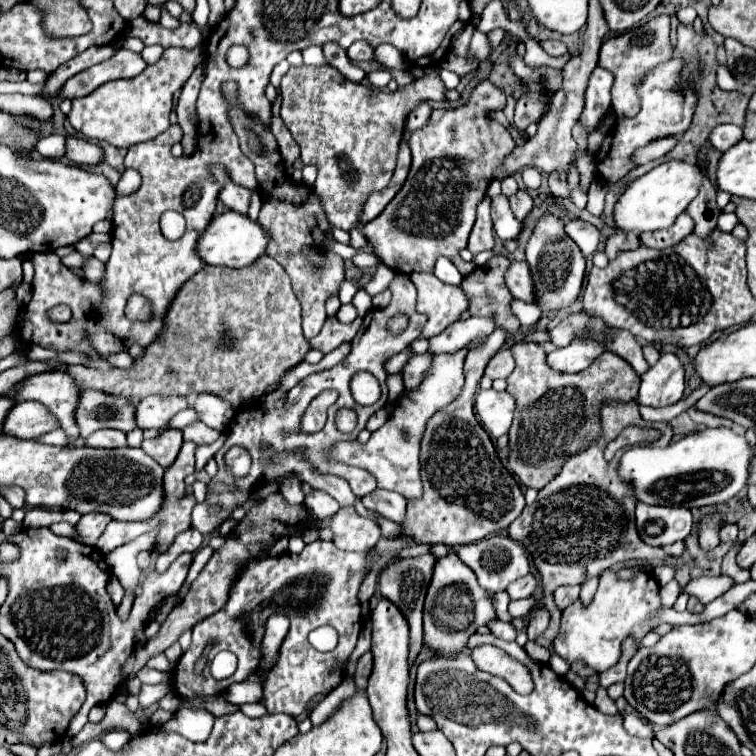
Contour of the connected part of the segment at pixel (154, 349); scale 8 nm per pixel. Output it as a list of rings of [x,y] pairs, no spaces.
[[[264,257],[264,259],[258,259],[256,263],[252,263],[252,267],[244,267],[240,271],[236,269],[228,269],[228,267],[210,267],[206,265],[204,269],[200,269],[192,279],[188,279],[180,291],[176,293],[176,297],[172,299],[166,315],[164,315],[164,331],[162,335],[156,337],[156,341],[148,347],[144,347],[144,355],[134,359],[134,365],[132,369],[112,369],[112,371],[102,371],[102,369],[96,369],[96,367],[84,367],[84,365],[68,365],[68,367],[54,367],[50,365],[52,369],[68,369],[68,373],[72,373],[76,377],[76,381],[84,387],[84,389],[98,389],[98,391],[106,391],[106,393],[112,393],[112,395],[120,395],[120,397],[128,397],[132,401],[138,401],[138,399],[144,399],[144,395],[154,395],[154,393],[164,393],[164,395],[186,395],[186,397],[194,397],[198,393],[210,393],[210,395],[216,395],[220,399],[226,399],[228,403],[232,403],[234,407],[244,407],[248,403],[254,403],[258,401],[262,395],[268,393],[268,389],[278,389],[280,385],[280,379],[284,377],[284,373],[288,373],[292,367],[296,367],[298,363],[304,361],[306,353],[310,351],[310,343],[304,339],[302,335],[302,307],[290,287],[290,279],[286,277],[286,271],[272,259],[272,257]]]

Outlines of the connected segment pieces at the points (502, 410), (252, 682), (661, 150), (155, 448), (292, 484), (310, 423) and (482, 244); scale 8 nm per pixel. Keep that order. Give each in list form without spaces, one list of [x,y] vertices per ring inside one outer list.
[[[494,389],[488,391],[478,391],[476,393],[476,415],[488,435],[496,441],[500,435],[508,433],[512,425],[512,415],[514,415],[514,399],[506,391],[498,393]]]
[[[252,675],[248,681],[244,683],[234,683],[230,685],[230,689],[226,691],[226,701],[234,703],[234,705],[242,705],[242,703],[258,703],[262,697],[262,677],[260,675]]]
[[[662,137],[662,139],[656,139],[656,141],[648,143],[646,147],[640,147],[638,151],[634,151],[632,163],[634,163],[634,165],[642,165],[642,163],[648,163],[648,161],[660,159],[660,157],[666,155],[674,145],[676,145],[676,137]]]
[[[164,429],[154,439],[142,441],[142,451],[150,455],[154,461],[158,461],[164,469],[168,469],[182,447],[182,431],[180,429]]]
[[[288,477],[280,483],[280,491],[282,495],[290,501],[290,503],[304,503],[304,491],[302,491],[302,481],[298,477]]]
[[[324,391],[320,393],[310,405],[308,405],[308,411],[304,413],[304,419],[302,419],[302,431],[320,431],[326,423],[326,417],[328,417],[328,407],[336,401],[336,391]]]
[[[486,197],[478,207],[478,217],[470,233],[470,241],[468,241],[468,251],[472,255],[478,255],[494,247],[494,227],[492,227],[492,217],[490,217],[490,203],[492,203],[490,197]]]

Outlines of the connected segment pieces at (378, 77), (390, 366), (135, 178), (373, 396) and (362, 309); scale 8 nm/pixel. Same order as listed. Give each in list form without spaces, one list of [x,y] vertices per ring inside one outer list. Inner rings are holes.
[[[388,69],[372,71],[372,73],[368,73],[366,77],[368,77],[368,81],[370,81],[374,87],[386,87],[386,85],[388,85],[388,81],[392,79],[392,75],[390,75],[390,71],[388,71]]]
[[[406,347],[402,353],[398,353],[398,355],[394,355],[392,359],[386,361],[386,371],[388,371],[388,373],[402,373],[402,369],[404,369],[404,365],[410,361],[410,357],[412,357],[410,347]]]
[[[126,169],[122,173],[122,179],[118,181],[116,185],[116,195],[126,195],[126,193],[132,193],[140,187],[140,173],[136,169]]]
[[[366,371],[356,373],[350,387],[356,403],[360,405],[372,405],[380,399],[380,383],[372,373],[366,373]]]
[[[360,289],[356,295],[354,295],[354,299],[352,299],[352,305],[356,307],[356,311],[358,311],[358,315],[360,317],[364,317],[370,309],[372,309],[372,297],[364,291],[364,289]]]

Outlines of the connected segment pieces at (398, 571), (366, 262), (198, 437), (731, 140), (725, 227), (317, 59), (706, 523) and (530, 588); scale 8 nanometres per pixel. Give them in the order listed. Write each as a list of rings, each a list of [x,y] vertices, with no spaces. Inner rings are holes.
[[[432,553],[416,557],[416,559],[398,559],[392,565],[388,565],[378,579],[378,591],[384,599],[388,599],[390,603],[394,603],[404,619],[408,621],[410,627],[410,655],[408,655],[408,665],[412,667],[416,663],[416,657],[422,649],[422,607],[424,607],[424,597],[428,591],[428,585],[432,581],[432,573],[434,573],[434,565],[436,565],[436,557]]]
[[[358,253],[356,257],[352,257],[352,261],[354,261],[354,265],[356,265],[356,267],[360,267],[360,269],[376,267],[376,265],[380,265],[380,263],[382,263],[382,261],[380,261],[380,257],[376,257],[376,255],[366,255],[366,253]]]
[[[194,423],[192,427],[184,429],[184,441],[192,441],[196,447],[198,445],[210,445],[218,439],[218,431],[206,427],[204,423]]]
[[[724,123],[724,125],[716,125],[710,133],[710,143],[712,147],[716,147],[718,151],[726,151],[732,145],[736,145],[742,139],[742,127],[732,125],[732,123]]]
[[[720,213],[720,217],[718,217],[718,227],[720,227],[720,231],[732,231],[736,223],[738,223],[736,213]]]
[[[306,47],[302,51],[302,57],[304,57],[304,63],[306,65],[316,65],[316,67],[326,65],[326,59],[322,55],[322,47]]]
[[[710,517],[702,519],[700,523],[700,547],[704,551],[710,551],[718,547],[718,531],[720,531],[720,517]]]
[[[526,575],[524,579],[518,579],[516,583],[512,583],[512,587],[508,587],[508,595],[510,599],[524,599],[524,597],[530,597],[534,591],[536,591],[536,577],[534,575]]]

